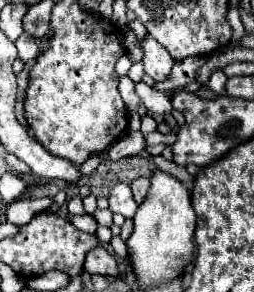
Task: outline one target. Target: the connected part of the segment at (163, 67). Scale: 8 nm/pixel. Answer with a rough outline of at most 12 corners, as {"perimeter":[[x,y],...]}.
{"perimeter":[[127,29],[123,45],[143,49],[145,73],[155,81],[169,77],[173,59],[149,33]]}

